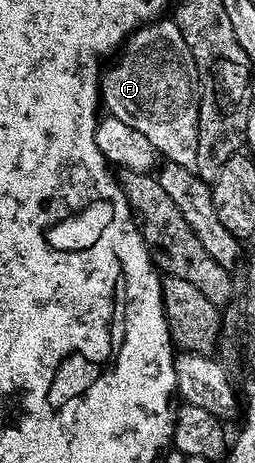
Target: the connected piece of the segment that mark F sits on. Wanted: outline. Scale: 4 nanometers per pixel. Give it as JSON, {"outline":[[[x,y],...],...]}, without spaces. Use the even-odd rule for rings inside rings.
{"outline":[[[160,17],[139,27],[123,44],[115,61],[101,75],[101,101],[106,114],[149,137],[166,162],[194,171],[201,90],[199,70],[174,18]]]}

